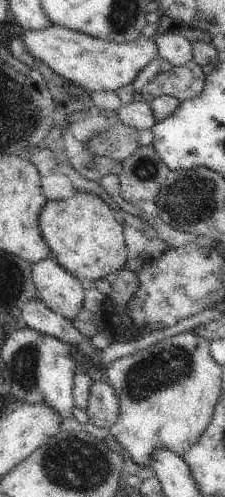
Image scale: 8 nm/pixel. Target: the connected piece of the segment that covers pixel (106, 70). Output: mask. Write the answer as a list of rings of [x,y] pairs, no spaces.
[[[56,25],[43,28],[43,30],[26,30],[21,40],[29,56],[47,64],[55,74],[63,76],[65,80],[73,82],[90,94],[98,91],[114,92],[122,86],[133,83],[137,74],[145,70],[151,60],[159,57],[154,38],[139,36],[133,42],[115,44],[113,40],[111,42],[97,40],[77,30]]]

